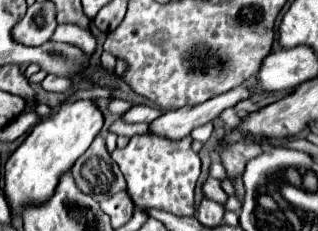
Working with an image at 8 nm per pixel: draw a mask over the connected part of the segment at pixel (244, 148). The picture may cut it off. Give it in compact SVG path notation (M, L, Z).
M242 140L242 142L232 142L226 144L224 148L220 148L220 158L222 158L222 166L226 168L228 178L232 176L242 176L246 162L254 156L262 154L262 148L254 142Z

